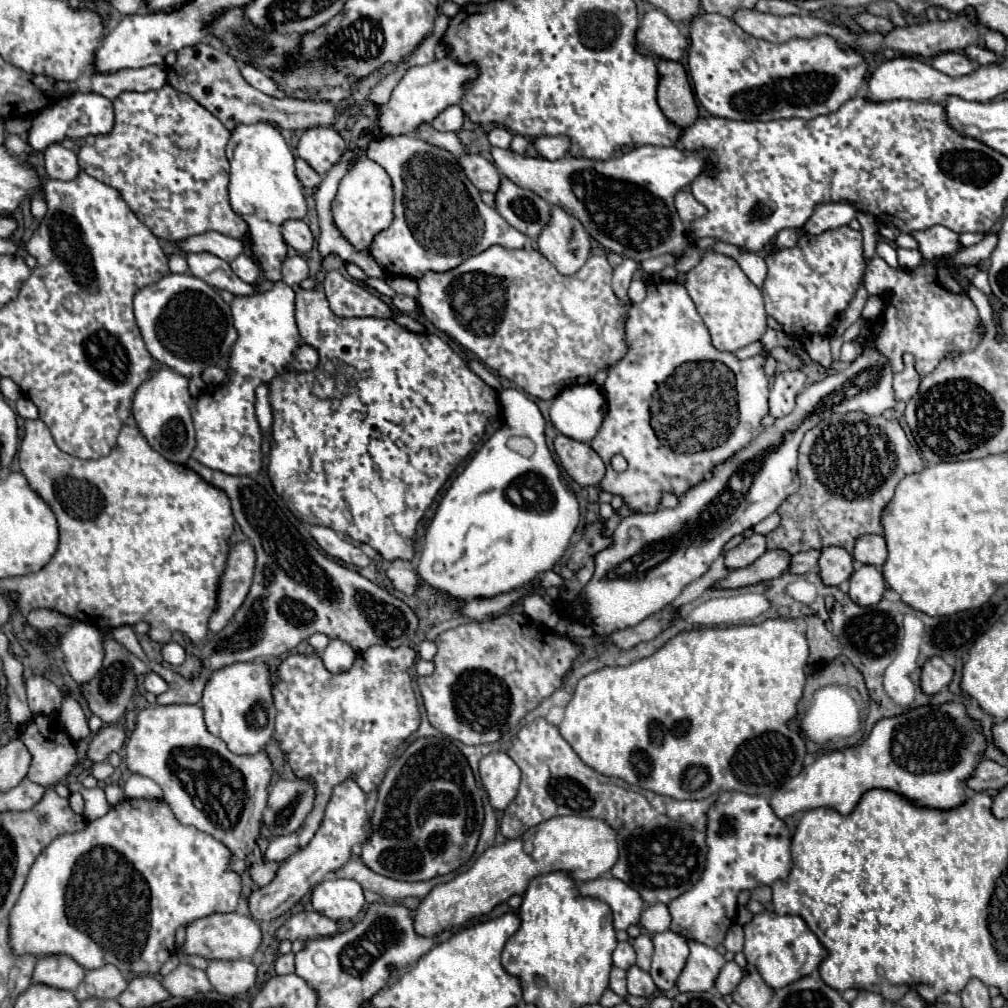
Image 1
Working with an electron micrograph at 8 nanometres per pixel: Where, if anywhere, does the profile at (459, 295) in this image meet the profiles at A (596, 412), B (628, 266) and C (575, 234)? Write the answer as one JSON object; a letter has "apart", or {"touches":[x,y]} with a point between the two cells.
{"A":{"touches":[570,386]},"B":{"touches":[614,290]},"C":{"touches":[554,265]}}

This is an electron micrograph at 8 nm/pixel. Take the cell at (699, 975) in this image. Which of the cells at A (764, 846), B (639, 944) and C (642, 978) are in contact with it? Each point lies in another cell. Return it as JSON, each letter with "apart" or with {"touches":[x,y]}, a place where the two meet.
{"A":{"touches":[702,943]},"B":"apart","C":"apart"}

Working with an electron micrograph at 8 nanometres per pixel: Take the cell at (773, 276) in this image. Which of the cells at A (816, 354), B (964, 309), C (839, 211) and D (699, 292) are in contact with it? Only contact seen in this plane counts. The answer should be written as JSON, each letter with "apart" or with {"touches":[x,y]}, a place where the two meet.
{"A":{"touches":[814,334]},"B":{"touches":[864,273]},"C":{"touches":[825,231]},"D":{"touches":[763,302]}}

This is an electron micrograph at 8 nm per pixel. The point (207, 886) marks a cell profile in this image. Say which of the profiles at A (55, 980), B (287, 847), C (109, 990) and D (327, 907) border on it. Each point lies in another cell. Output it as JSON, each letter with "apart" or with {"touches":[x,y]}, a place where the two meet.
{"A":{"touches":[68,955]},"B":"apart","C":{"touches":[105,965]},"D":"apart"}

